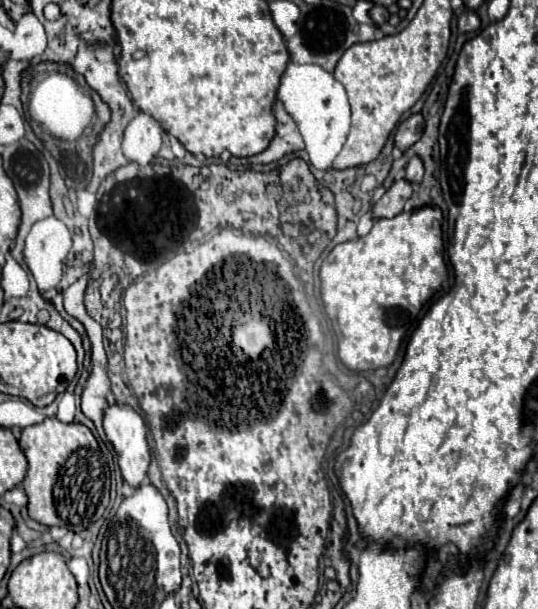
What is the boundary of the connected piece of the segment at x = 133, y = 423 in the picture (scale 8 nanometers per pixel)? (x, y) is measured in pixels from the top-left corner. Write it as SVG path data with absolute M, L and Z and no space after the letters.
M113 404L105 410L103 428L105 428L105 434L107 434L109 442L113 444L115 452L119 456L119 468L123 472L125 482L133 490L139 488L147 478L147 470L149 470L149 462L151 462L151 452L149 452L149 446L147 446L147 426L145 426L143 418L131 406Z

